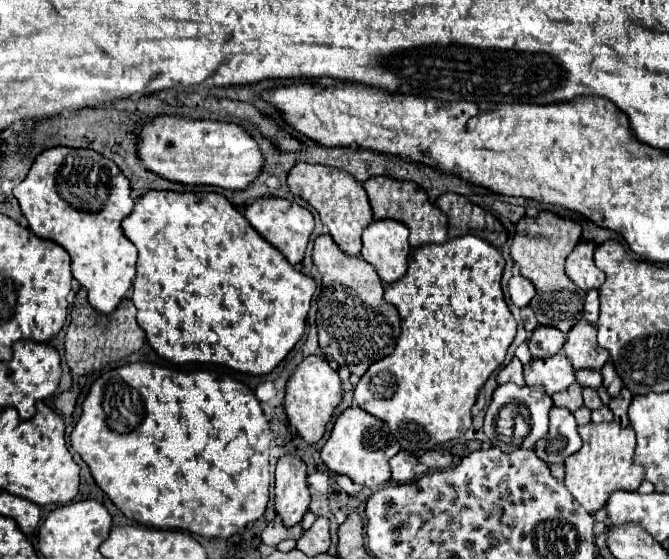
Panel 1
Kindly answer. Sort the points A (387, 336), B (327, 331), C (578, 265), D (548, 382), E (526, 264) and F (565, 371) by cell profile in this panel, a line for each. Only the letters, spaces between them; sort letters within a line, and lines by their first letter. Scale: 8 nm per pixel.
A B
C
D F
E

